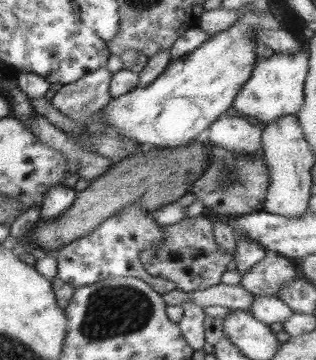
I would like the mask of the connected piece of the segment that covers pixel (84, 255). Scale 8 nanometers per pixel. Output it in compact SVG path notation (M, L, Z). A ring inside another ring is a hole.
M139 205L123 207L118 215L113 215L112 218L98 224L96 230L54 252L57 262L55 277L70 285L72 289L92 285L110 277L136 277L162 296L174 290L176 286L168 279L148 275L138 260L140 251L144 251L146 247L156 247L162 241L162 227L152 222L148 211L144 211Z

